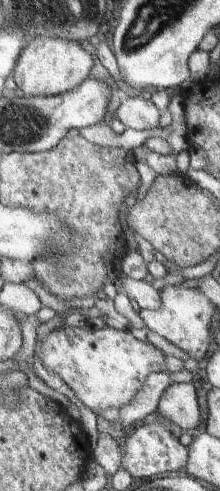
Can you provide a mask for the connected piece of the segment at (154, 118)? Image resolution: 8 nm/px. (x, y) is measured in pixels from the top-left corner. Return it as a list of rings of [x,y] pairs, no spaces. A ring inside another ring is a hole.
[[[141,96],[129,98],[115,111],[117,119],[132,130],[154,130],[161,125],[162,111],[151,99],[143,99]]]

